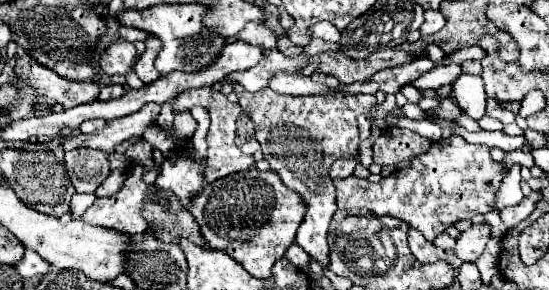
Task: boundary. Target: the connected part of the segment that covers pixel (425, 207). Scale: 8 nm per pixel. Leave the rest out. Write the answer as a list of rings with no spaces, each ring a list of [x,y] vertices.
[[[447,137],[433,143],[427,153],[415,157],[409,167],[397,169],[379,183],[355,175],[333,179],[337,189],[337,207],[345,211],[369,209],[375,215],[397,215],[401,221],[413,221],[413,227],[421,231],[427,241],[433,241],[457,219],[471,219],[477,213],[491,211],[495,191],[503,179],[501,169],[511,167],[513,163],[533,167],[533,157],[517,149],[505,153],[501,163],[495,163],[487,145],[471,145],[461,137]]]

